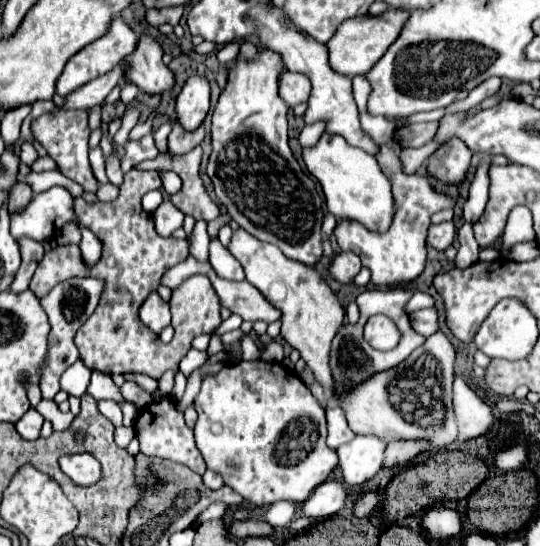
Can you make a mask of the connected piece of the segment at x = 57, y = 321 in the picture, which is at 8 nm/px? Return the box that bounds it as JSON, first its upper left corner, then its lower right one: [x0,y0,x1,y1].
[40,278,104,400]

